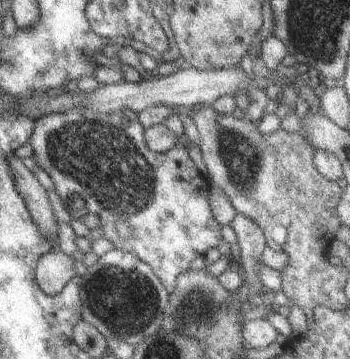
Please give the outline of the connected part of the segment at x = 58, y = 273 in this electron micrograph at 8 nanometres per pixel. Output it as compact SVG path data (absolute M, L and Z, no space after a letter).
M59 250L45 253L35 265L33 282L46 295L56 295L75 275L72 269L73 258Z

